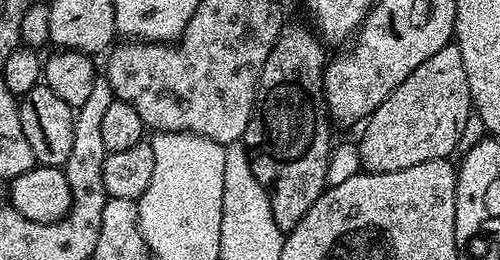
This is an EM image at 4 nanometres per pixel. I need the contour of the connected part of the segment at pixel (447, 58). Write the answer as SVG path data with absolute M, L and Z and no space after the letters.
M451 42L447 46L443 46L443 50L439 50L439 54L427 58L427 62L423 62L423 66L419 66L413 71L413 73L369 115L369 119L364 121L363 129L365 128L365 133L362 134L361 140L359 139L362 169L366 172L394 172L395 170L407 170L407 166L419 166L419 162L431 162L432 160L443 160L452 157L452 152L454 151L456 153L458 151L461 143L461 135L463 134L463 126L467 126L467 118L473 111L473 99L471 98L469 87L467 86L467 70L463 70L463 54L459 54L456 43Z

